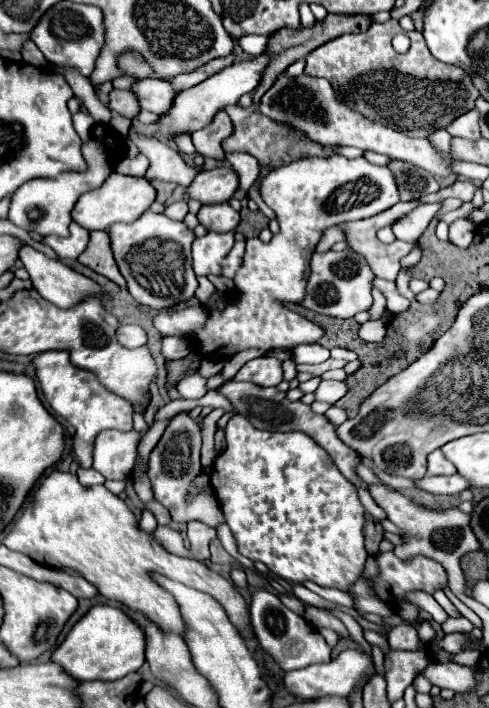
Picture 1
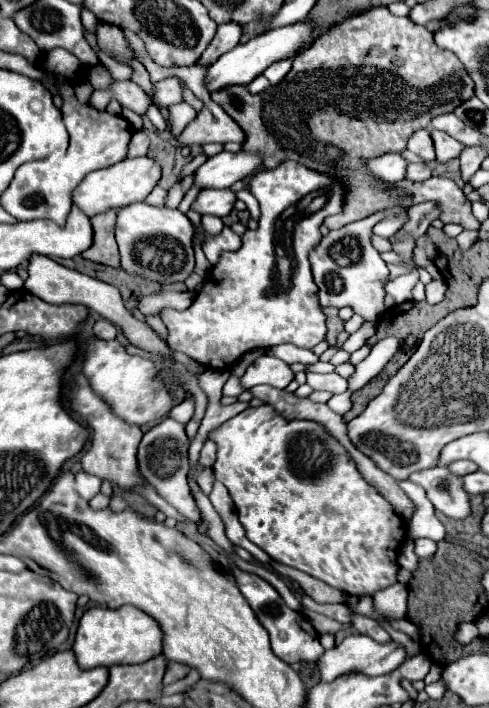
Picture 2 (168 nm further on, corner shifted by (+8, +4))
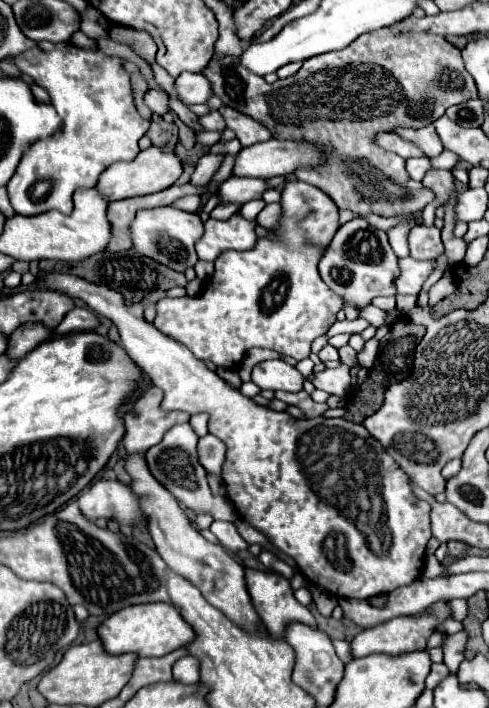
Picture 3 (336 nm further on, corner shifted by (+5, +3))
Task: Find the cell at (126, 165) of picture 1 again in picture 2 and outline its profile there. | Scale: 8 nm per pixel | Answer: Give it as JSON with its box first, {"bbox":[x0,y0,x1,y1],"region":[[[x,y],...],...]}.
{"bbox":[126,132,148,158],"region":[[[136,132],[130,140],[130,146],[128,146],[128,154],[126,158],[140,158],[140,156],[146,156],[148,154],[148,138],[144,132]]]}

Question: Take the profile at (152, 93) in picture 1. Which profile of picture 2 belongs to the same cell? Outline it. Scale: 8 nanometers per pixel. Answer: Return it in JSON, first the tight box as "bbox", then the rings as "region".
{"bbox":[150,78,182,108],"region":[[[166,78],[154,84],[152,88],[152,96],[150,100],[158,106],[158,108],[168,108],[172,104],[182,102],[182,88],[180,88],[180,80],[178,78]]]}

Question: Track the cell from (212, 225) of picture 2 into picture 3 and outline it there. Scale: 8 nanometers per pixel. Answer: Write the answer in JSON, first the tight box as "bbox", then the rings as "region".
{"bbox":[211,203,241,219],"region":[[[225,203],[225,205],[217,207],[217,209],[213,209],[211,217],[213,217],[213,219],[227,219],[227,217],[231,217],[233,213],[237,213],[239,209],[241,209],[241,203],[239,203],[239,205],[237,205],[237,203]]]}

